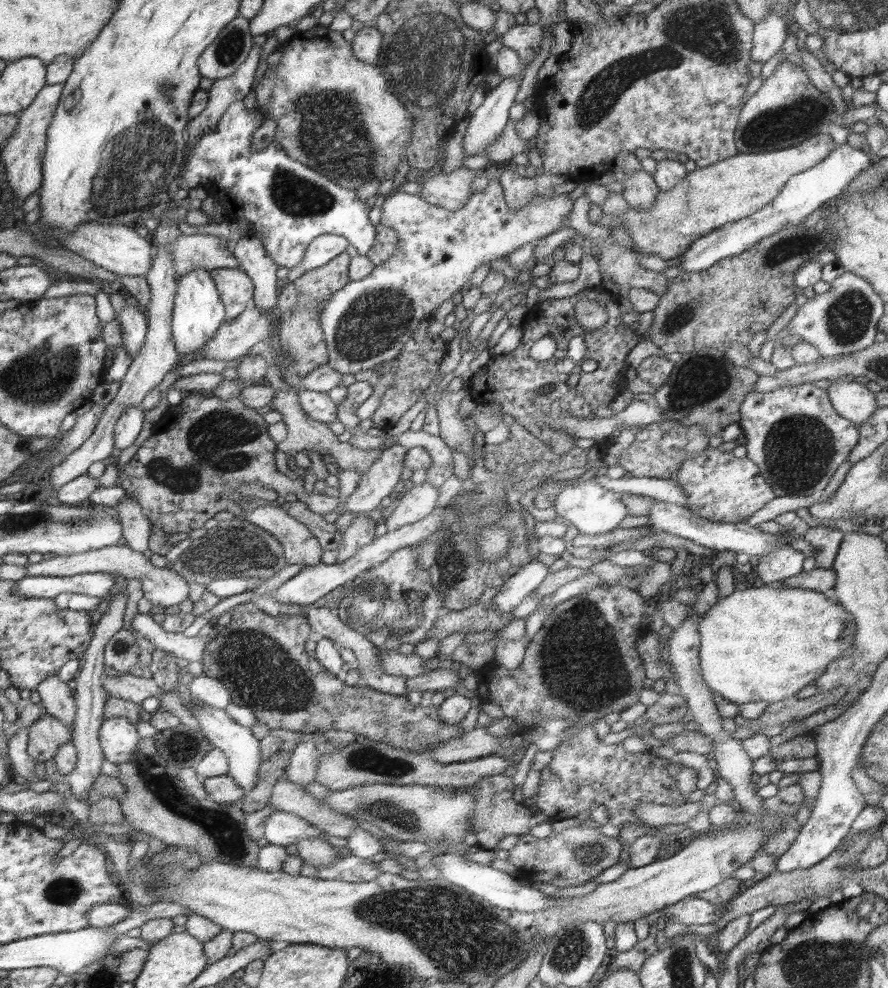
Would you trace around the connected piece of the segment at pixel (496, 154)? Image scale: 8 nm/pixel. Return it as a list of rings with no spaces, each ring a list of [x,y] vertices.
[[[510,119],[497,141],[490,147],[486,147],[480,154],[486,155],[489,165],[496,163],[509,164],[516,155],[526,155],[526,151],[528,151],[527,140],[522,139],[516,133],[515,122]]]

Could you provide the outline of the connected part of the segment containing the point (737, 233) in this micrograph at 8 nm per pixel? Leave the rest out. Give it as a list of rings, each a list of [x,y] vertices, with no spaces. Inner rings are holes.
[[[848,142],[835,146],[832,153],[818,166],[792,176],[778,196],[762,210],[735,223],[726,223],[692,242],[690,248],[681,254],[679,268],[682,268],[685,273],[702,272],[723,258],[739,255],[782,227],[802,225],[806,217],[822,204],[832,199],[837,200],[846,185],[868,166],[872,166],[872,163],[867,150],[856,150],[849,146]]]

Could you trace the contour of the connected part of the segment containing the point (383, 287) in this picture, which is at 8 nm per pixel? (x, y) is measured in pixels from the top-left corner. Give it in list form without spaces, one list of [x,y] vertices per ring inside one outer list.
[[[490,179],[483,191],[476,191],[460,210],[446,210],[426,202],[418,195],[399,191],[385,196],[381,205],[382,226],[397,231],[400,244],[397,253],[375,269],[366,278],[351,280],[343,290],[338,291],[333,300],[321,307],[321,326],[328,344],[328,365],[342,374],[356,374],[361,370],[374,369],[379,365],[390,363],[399,356],[404,344],[410,340],[410,334],[418,328],[420,320],[430,312],[442,306],[444,300],[452,299],[466,282],[470,282],[472,274],[482,264],[491,264],[501,256],[508,256],[524,244],[547,237],[567,226],[567,218],[572,212],[573,200],[568,193],[557,195],[535,196],[526,206],[514,210],[505,198],[504,189],[498,179]]]

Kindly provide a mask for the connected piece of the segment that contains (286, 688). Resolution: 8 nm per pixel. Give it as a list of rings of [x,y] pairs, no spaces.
[[[252,601],[237,605],[206,645],[200,660],[203,674],[225,684],[232,703],[251,708],[257,720],[267,724],[270,729],[292,730],[296,734],[300,731],[316,733],[338,729],[353,732],[359,738],[365,736],[376,742],[392,742],[395,747],[412,752],[428,752],[441,742],[462,734],[459,724],[449,724],[440,719],[439,707],[436,705],[412,705],[404,695],[386,694],[359,684],[346,685],[342,676],[333,675],[318,659],[314,660],[306,654],[304,642],[307,642],[308,634],[312,632],[313,628],[302,614],[273,616],[258,609]]]

